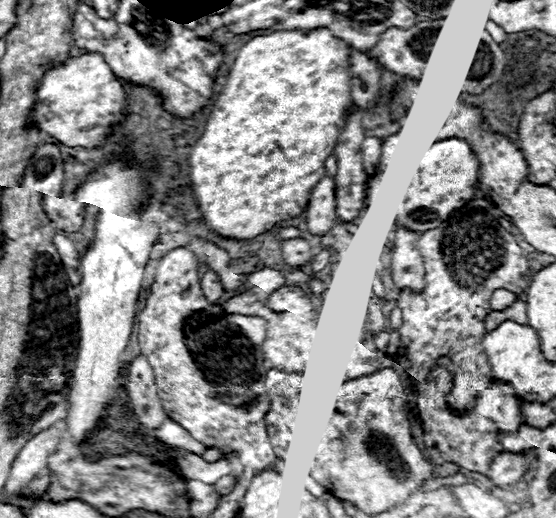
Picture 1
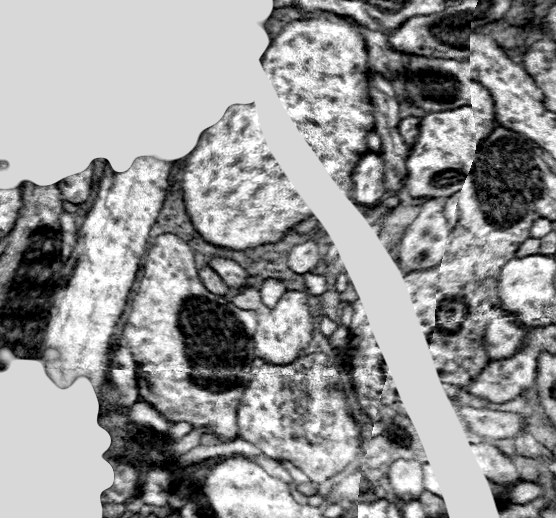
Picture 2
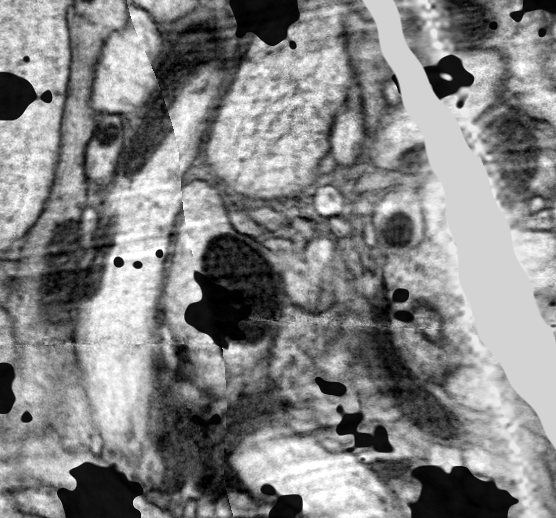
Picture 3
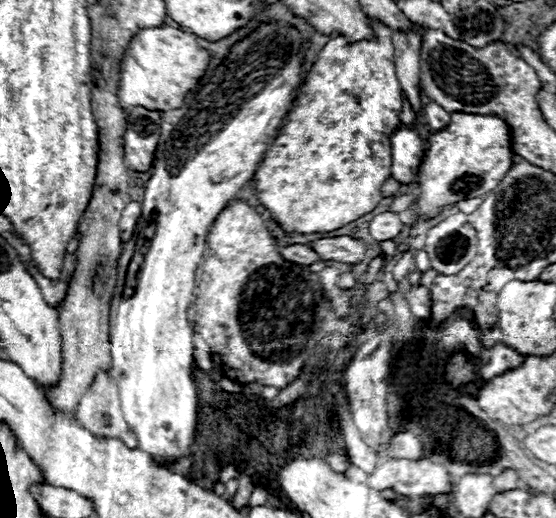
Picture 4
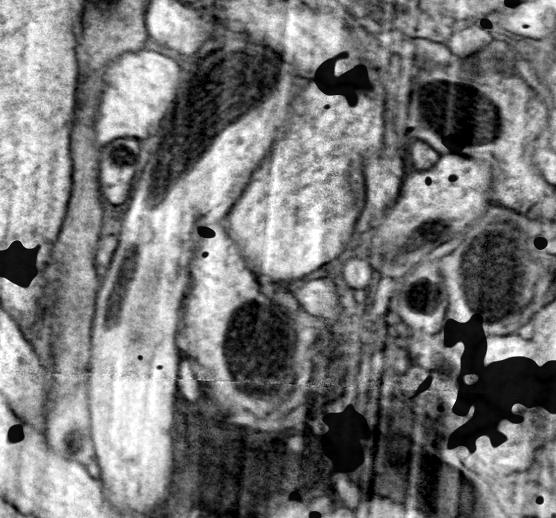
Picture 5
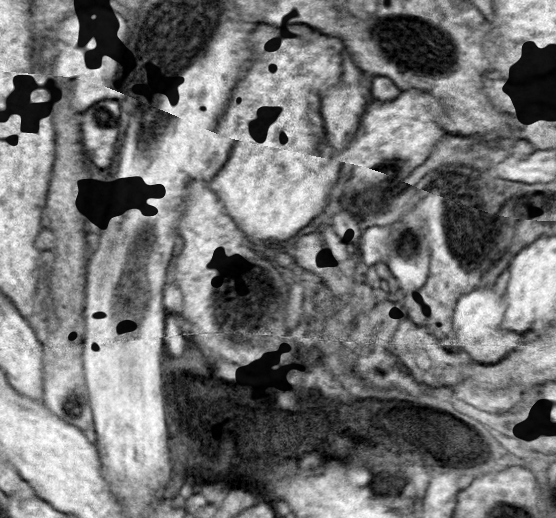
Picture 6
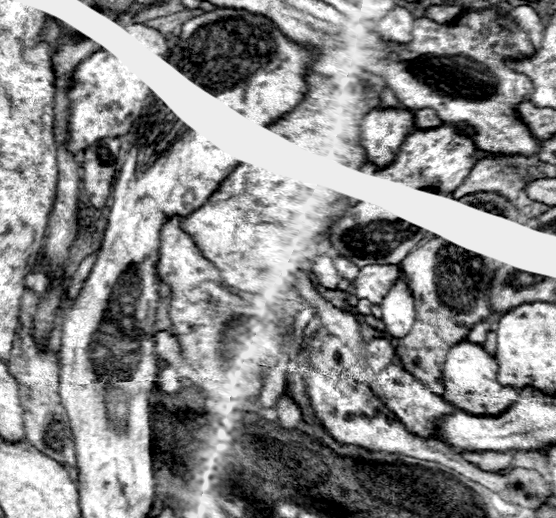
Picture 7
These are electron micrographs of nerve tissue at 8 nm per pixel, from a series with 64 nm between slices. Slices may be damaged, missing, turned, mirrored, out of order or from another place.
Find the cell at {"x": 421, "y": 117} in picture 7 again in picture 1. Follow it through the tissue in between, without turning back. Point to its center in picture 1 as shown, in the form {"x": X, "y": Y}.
{"x": 370, "y": 150}

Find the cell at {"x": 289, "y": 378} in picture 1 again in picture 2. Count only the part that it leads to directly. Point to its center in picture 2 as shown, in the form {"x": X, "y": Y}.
{"x": 297, "y": 412}

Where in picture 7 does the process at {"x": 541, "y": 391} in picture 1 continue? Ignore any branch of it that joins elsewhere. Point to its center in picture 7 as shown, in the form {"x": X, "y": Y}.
{"x": 473, "y": 389}

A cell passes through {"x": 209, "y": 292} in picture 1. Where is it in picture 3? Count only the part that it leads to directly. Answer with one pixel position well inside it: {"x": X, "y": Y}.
{"x": 241, "y": 222}

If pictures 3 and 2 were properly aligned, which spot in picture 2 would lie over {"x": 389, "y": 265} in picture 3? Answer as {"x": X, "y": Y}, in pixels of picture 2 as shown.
{"x": 357, "y": 315}

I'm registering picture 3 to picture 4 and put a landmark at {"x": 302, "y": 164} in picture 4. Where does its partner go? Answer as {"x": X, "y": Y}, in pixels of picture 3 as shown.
{"x": 242, "y": 141}

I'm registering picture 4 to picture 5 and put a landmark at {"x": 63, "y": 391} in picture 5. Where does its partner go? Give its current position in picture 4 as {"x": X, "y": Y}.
{"x": 87, "y": 363}

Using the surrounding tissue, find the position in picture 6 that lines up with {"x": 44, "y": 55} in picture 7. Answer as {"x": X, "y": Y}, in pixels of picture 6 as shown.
{"x": 17, "y": 16}

